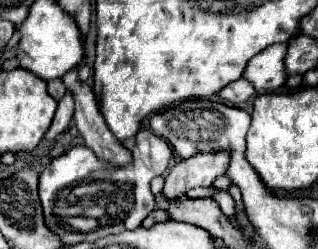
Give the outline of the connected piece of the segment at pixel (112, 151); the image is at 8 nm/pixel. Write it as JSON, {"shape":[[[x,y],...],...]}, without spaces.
{"shape":[[[78,70],[68,72],[62,82],[68,90],[72,90],[76,100],[76,112],[74,112],[74,124],[78,132],[82,134],[88,148],[92,148],[100,160],[106,160],[114,166],[126,166],[130,164],[130,150],[126,150],[118,138],[112,136],[108,130],[104,116],[100,112],[98,100],[88,84],[82,84],[78,80]]]}

